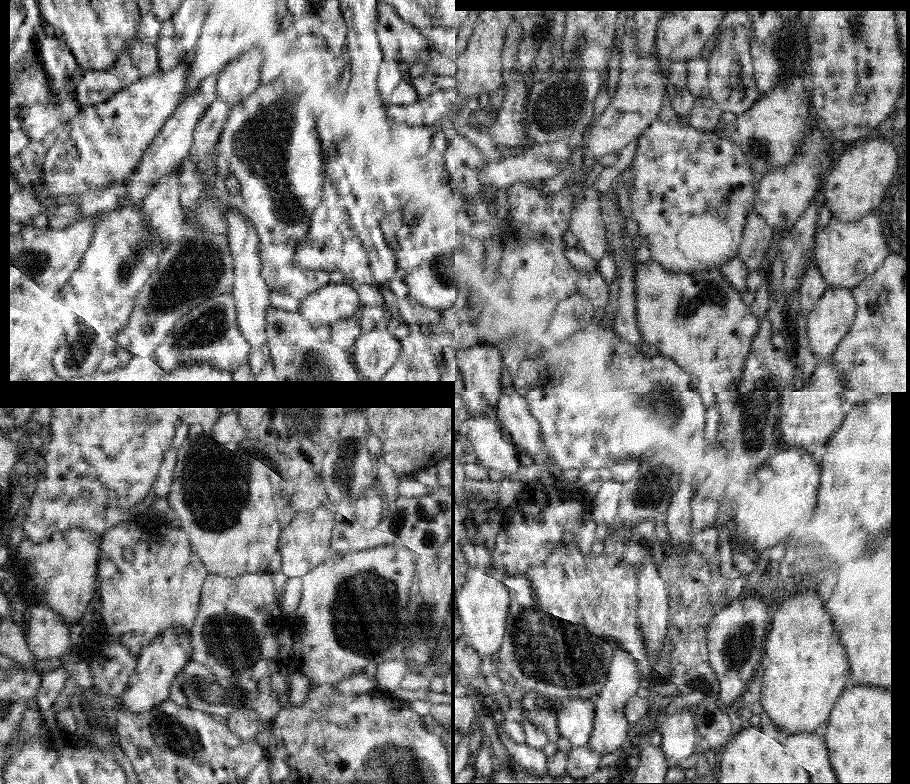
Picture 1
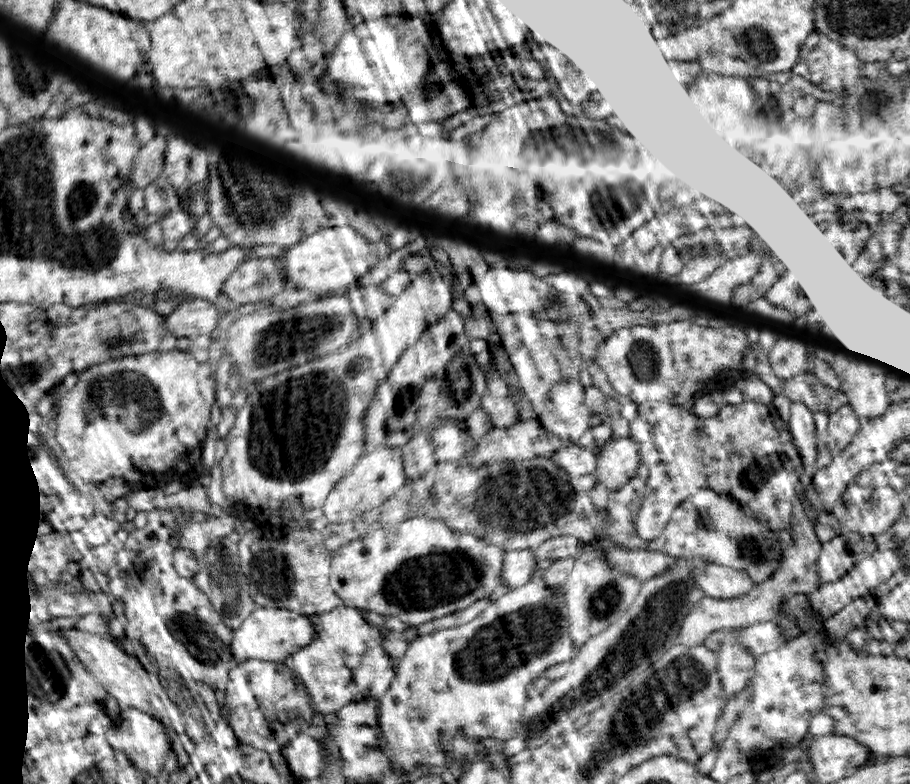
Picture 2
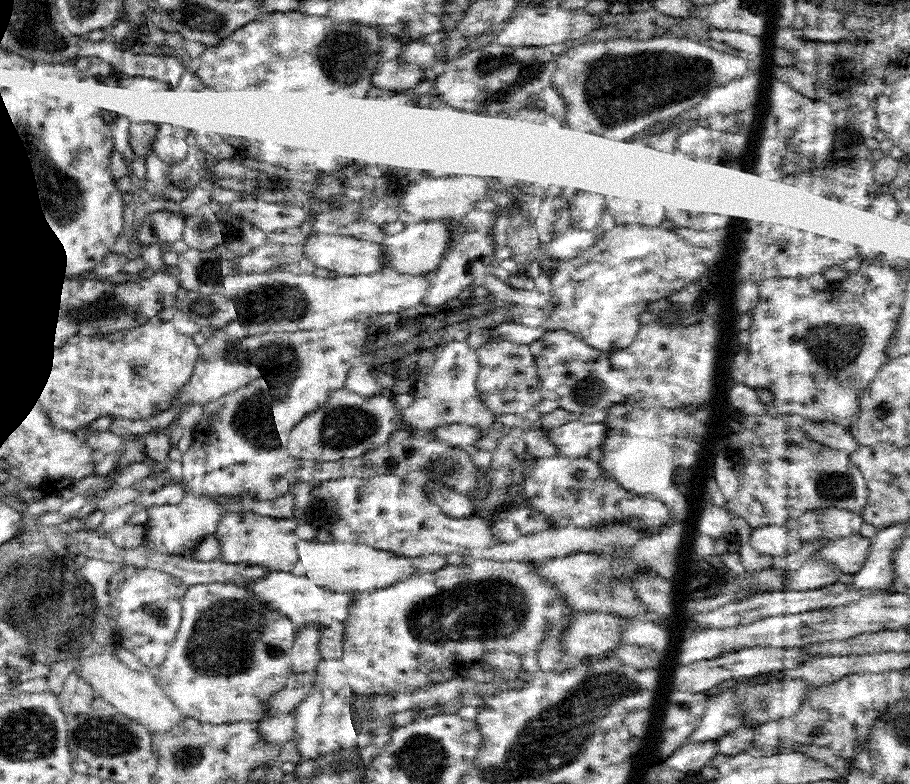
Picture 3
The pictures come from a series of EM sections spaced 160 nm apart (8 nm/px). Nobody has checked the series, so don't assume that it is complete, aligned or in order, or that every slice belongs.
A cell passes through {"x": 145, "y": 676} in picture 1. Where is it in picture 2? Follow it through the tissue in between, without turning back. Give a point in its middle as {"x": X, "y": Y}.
{"x": 269, "y": 635}

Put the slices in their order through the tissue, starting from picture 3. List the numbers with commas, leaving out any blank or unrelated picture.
3, 2, 1

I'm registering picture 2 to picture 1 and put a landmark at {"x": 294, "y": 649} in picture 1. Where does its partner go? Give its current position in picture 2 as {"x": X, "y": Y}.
{"x": 260, "y": 514}

